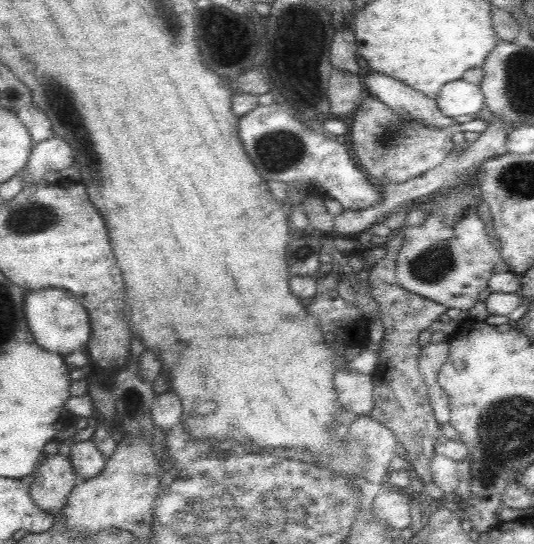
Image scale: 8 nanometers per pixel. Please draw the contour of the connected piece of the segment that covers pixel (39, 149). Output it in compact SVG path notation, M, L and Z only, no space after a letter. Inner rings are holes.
M52 136L36 143L21 171L25 184L41 182L48 172L62 174L73 163L73 156L73 148L63 138Z

